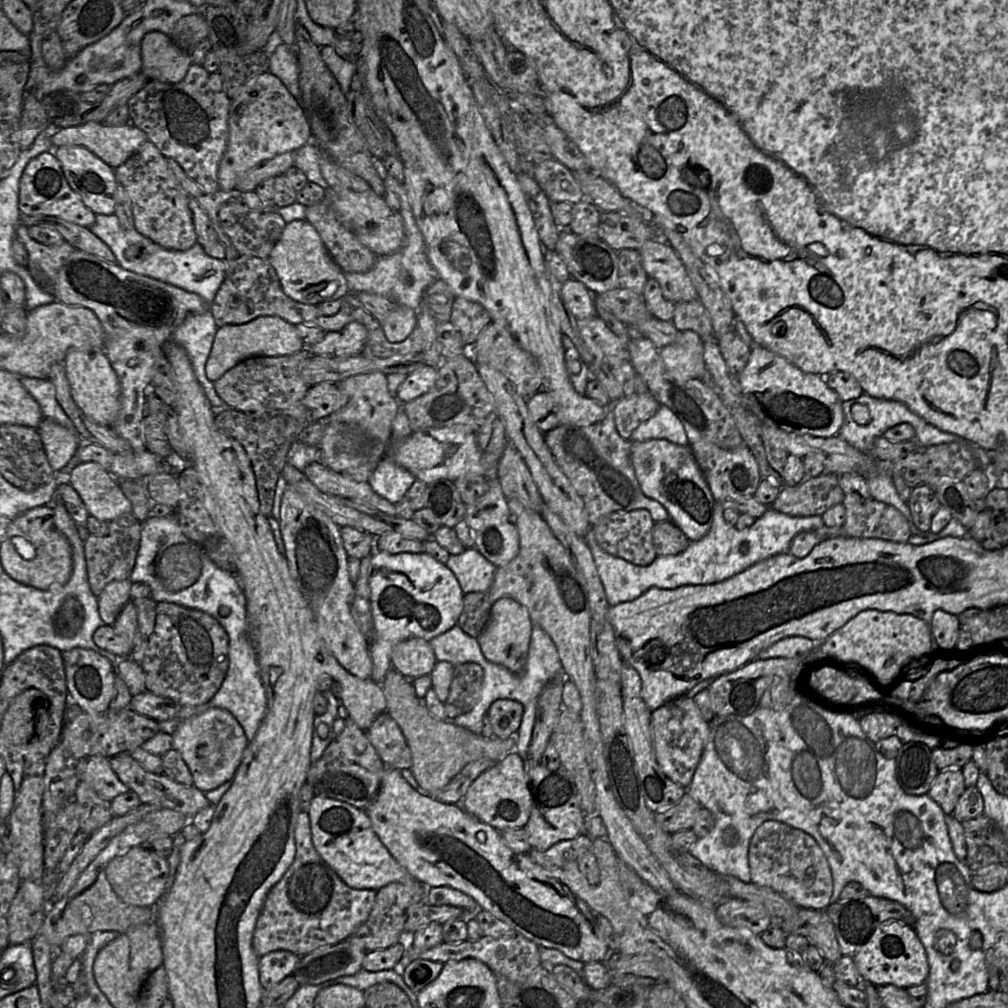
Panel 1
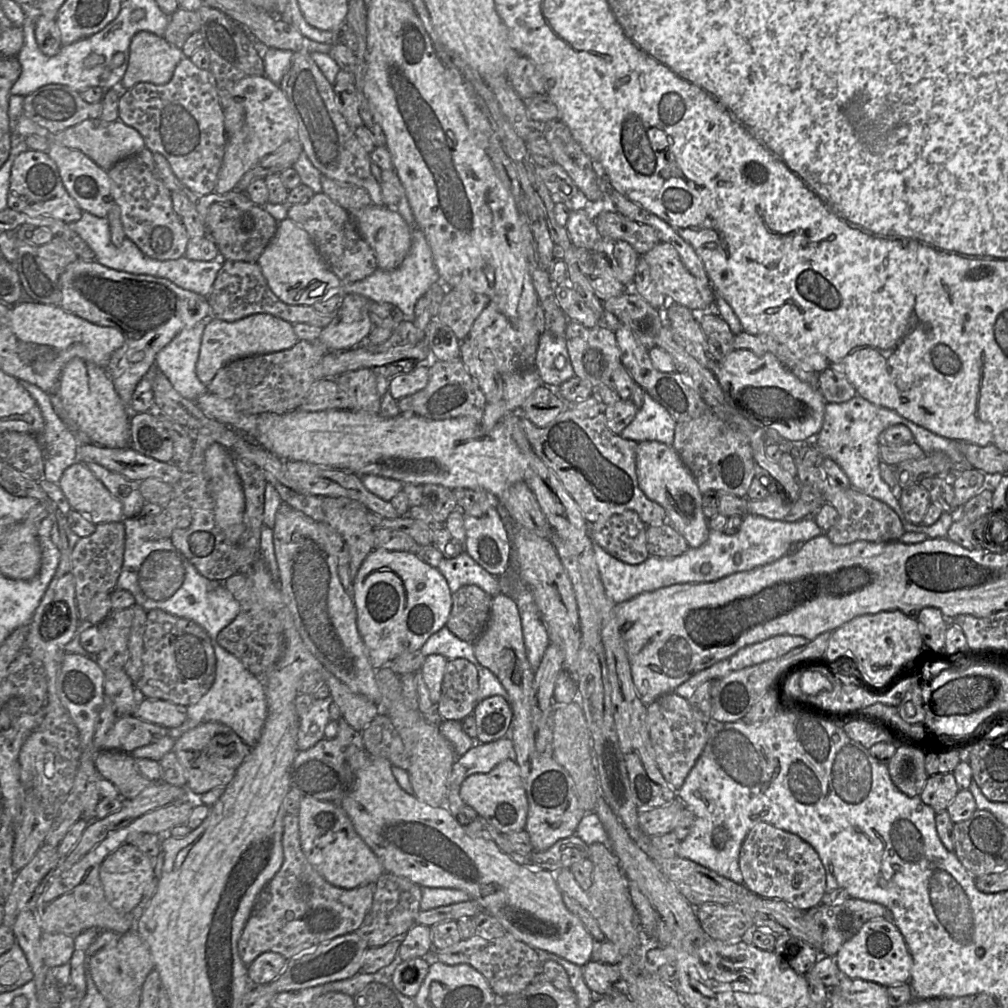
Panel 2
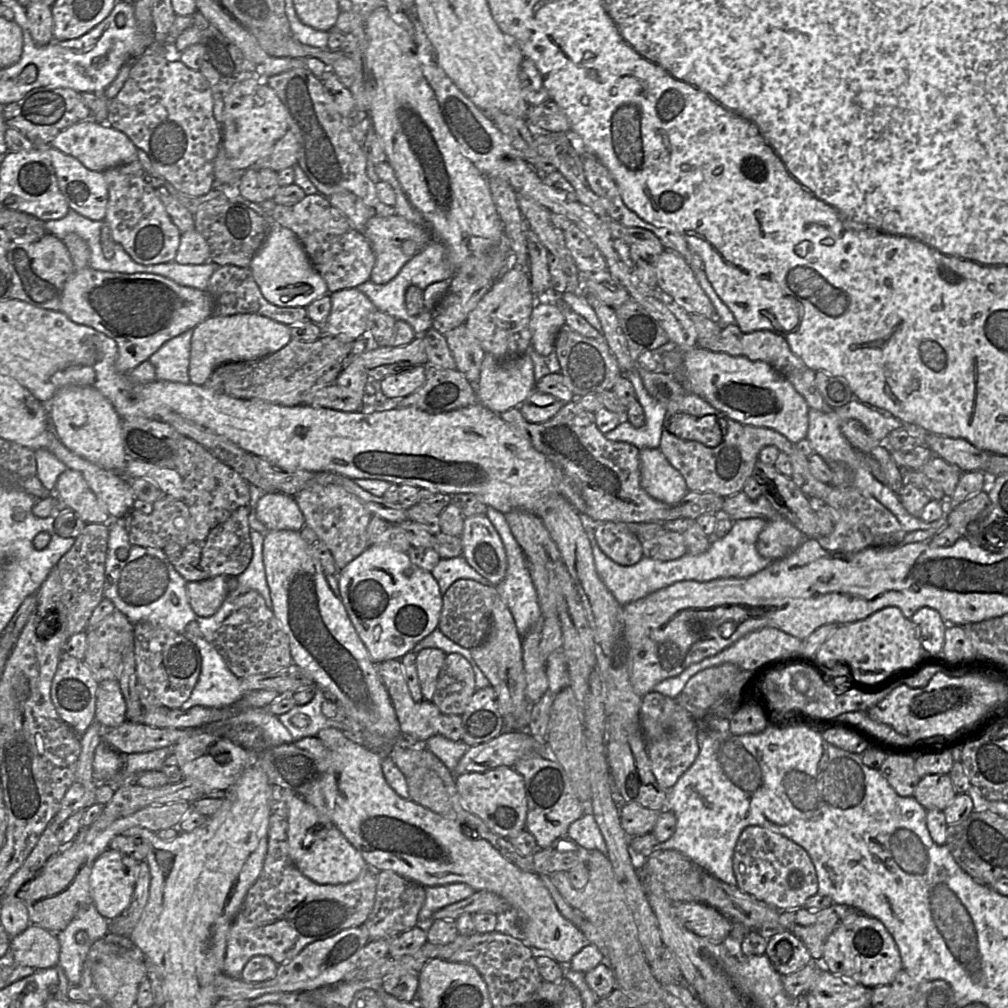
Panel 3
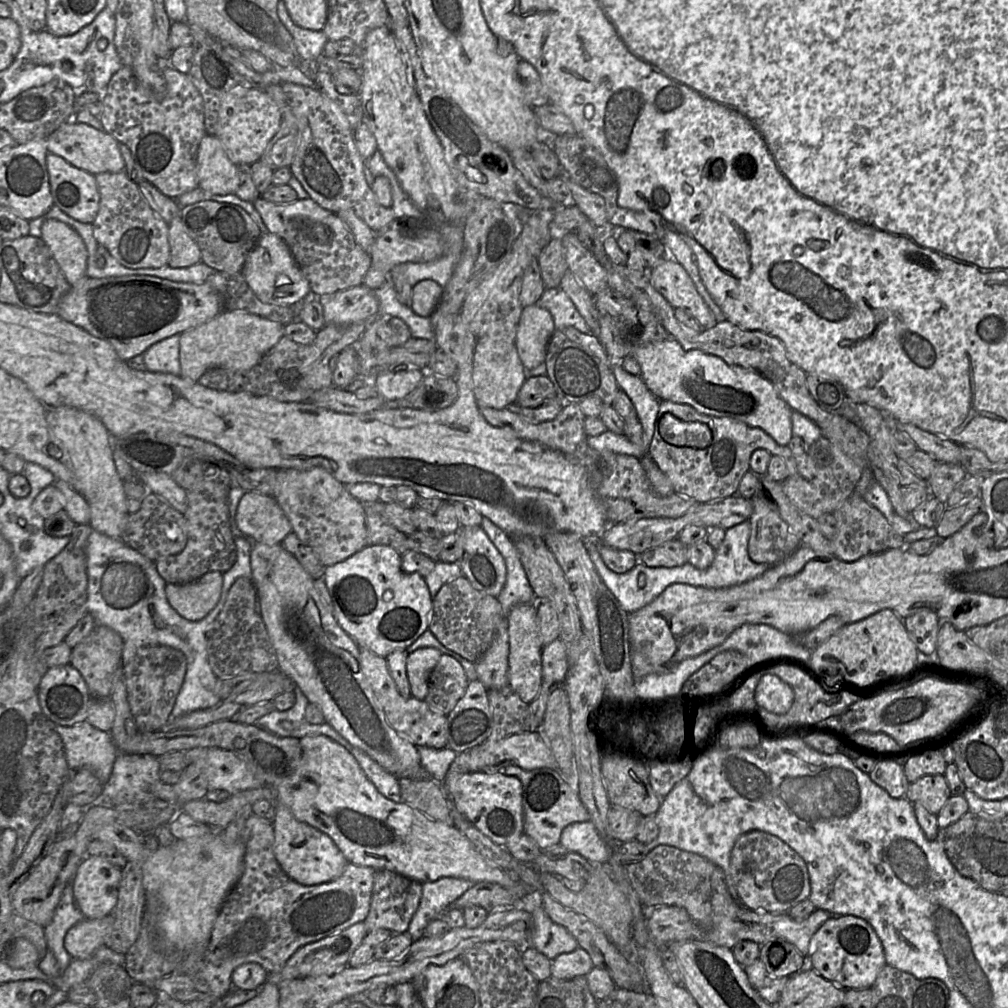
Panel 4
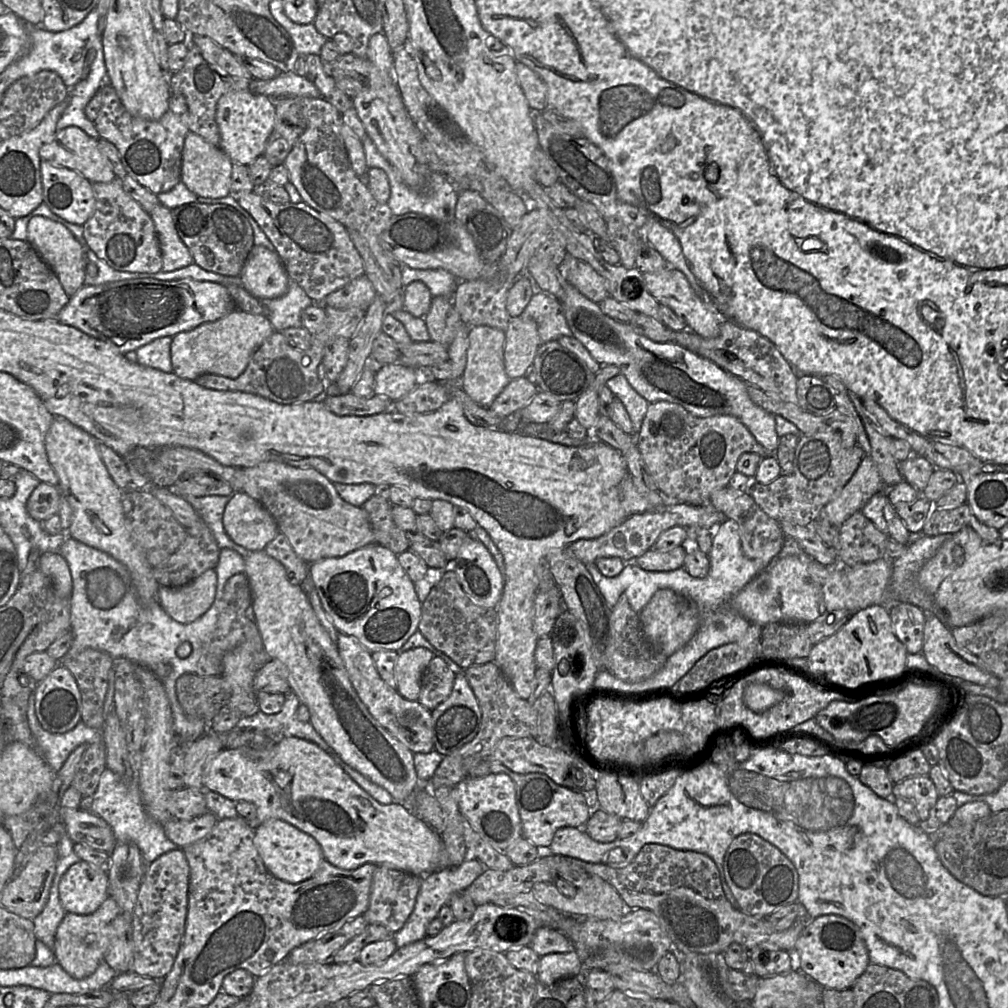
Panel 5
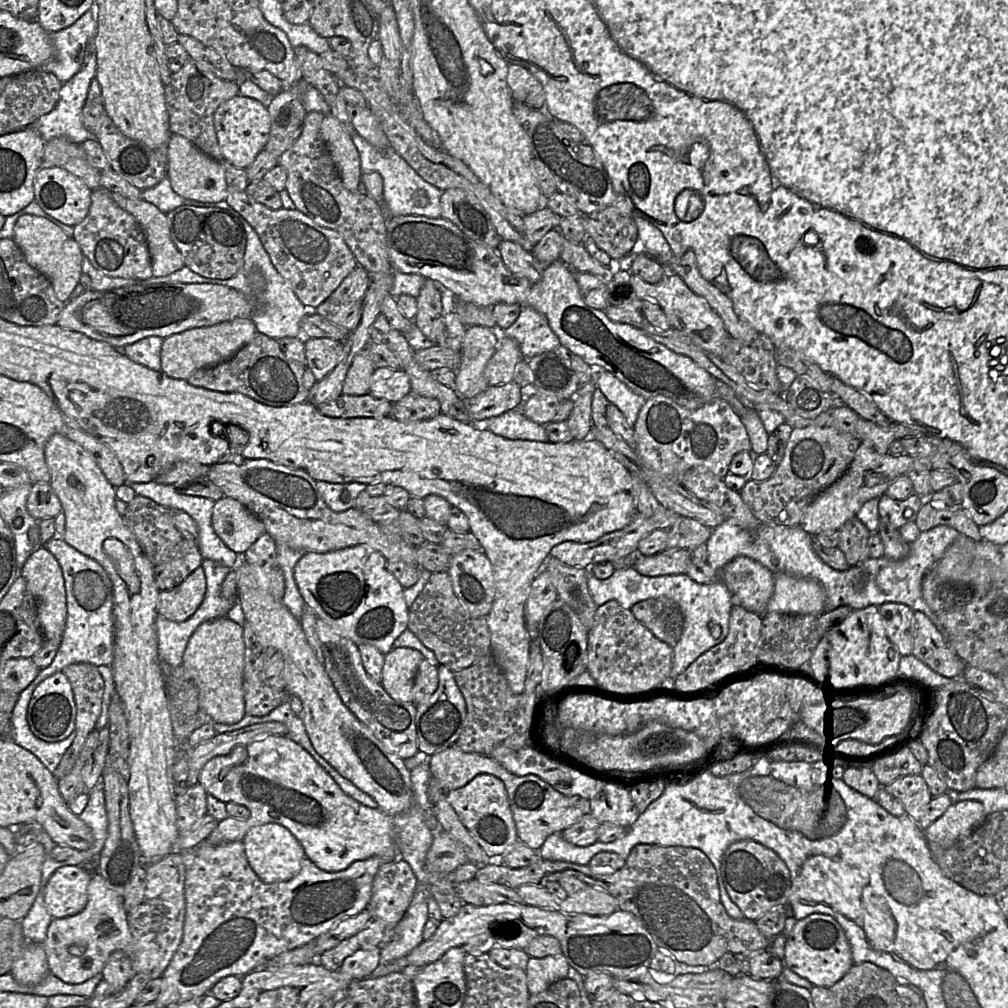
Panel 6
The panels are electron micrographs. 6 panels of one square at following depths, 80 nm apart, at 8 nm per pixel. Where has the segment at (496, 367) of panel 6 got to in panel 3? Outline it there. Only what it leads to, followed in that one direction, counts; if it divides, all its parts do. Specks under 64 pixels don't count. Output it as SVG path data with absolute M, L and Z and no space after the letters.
M537 302L533 307L529 322L530 349L544 356L553 352L557 334L564 326L565 320L566 318L557 304Z

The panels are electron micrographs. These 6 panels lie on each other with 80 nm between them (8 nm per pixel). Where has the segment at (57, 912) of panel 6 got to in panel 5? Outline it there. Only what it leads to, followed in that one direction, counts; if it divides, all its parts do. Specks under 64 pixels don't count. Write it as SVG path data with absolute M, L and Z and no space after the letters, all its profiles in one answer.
M79 860L61 876L59 899L66 913L94 913L110 896L106 871Z

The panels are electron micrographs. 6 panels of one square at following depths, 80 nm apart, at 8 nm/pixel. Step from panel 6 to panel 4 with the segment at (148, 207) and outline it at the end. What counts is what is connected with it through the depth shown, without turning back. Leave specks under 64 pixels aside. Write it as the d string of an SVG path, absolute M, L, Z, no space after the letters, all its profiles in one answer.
M180 213L168 225L170 256L167 265L172 268L181 268L201 262L200 249L186 232Z

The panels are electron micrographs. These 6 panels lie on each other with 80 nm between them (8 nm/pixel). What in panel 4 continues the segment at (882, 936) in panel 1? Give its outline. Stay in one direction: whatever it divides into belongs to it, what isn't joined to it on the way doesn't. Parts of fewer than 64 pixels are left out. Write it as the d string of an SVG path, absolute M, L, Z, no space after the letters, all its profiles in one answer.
M852 915L833 916L830 919L828 919L826 922L824 922L811 938L807 957L810 960L811 967L814 971L816 971L819 975L821 975L826 980L844 989L869 988L875 982L880 970L887 965L883 945L877 933L873 929L873 927L866 920Z

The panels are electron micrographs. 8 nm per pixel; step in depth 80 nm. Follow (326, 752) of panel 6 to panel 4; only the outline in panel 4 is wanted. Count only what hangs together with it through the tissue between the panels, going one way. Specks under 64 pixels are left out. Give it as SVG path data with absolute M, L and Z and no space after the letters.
M253 544L250 564L251 581L257 590L259 610L277 656L278 670L294 682L310 704L321 710L324 722L349 745L364 752L399 780L425 777L422 775L418 747L390 726L384 711L379 707L371 685L360 667L360 647L334 617L333 602L324 578L313 578L281 544Z

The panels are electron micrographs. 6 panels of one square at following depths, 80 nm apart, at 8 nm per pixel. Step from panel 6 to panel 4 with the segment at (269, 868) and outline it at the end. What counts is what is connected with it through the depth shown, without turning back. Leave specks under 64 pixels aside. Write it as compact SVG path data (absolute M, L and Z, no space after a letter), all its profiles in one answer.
M282 805L276 806L272 824L275 858L282 870L291 879L302 885L313 886L330 882L341 876L348 862L328 835L304 822L298 821L291 811Z

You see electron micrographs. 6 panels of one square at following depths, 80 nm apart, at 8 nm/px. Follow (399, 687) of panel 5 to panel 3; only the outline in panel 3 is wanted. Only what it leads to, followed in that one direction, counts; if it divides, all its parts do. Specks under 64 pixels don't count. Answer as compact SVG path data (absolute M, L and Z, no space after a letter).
M436 648L423 649L417 654L417 674L423 698L426 701L432 702L437 679L446 655L442 650Z

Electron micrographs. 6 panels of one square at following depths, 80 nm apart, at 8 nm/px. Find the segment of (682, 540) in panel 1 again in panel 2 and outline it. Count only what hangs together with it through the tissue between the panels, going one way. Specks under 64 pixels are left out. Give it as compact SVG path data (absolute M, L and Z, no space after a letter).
M667 522L647 527L646 544L650 556L662 558L677 557L689 548L684 537Z

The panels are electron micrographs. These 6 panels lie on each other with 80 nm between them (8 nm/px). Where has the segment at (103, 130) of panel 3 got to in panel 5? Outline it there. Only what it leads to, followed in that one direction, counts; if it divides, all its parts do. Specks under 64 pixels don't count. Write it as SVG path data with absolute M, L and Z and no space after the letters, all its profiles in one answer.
M69 126L58 131L50 143L41 147L39 156L41 160L46 160L52 165L65 167L78 172L91 183L106 183L116 177L110 161L99 149L98 139L90 137L76 126Z

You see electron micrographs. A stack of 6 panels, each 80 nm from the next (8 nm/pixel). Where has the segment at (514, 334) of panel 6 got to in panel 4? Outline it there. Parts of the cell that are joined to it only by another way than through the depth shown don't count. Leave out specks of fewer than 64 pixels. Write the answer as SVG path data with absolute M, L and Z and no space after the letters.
M546 288L537 305L551 313L556 330L564 330L572 326L581 332L590 332L585 319L562 289Z

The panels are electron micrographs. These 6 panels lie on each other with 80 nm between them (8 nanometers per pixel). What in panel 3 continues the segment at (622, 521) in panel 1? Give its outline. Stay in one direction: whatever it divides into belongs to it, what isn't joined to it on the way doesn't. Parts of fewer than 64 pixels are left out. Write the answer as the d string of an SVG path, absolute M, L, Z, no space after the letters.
M601 522L594 524L595 538L600 549L611 560L623 566L632 566L643 558L642 542L630 530L629 524L617 522Z

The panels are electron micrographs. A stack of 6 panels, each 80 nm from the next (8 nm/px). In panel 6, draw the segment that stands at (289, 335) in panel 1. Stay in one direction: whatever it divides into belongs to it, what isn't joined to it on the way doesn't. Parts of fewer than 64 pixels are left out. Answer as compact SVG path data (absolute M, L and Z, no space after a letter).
M250 317L236 318L173 334L163 340L161 369L168 377L187 380L198 369L213 367L230 359L243 346L248 344L256 333L255 324Z

